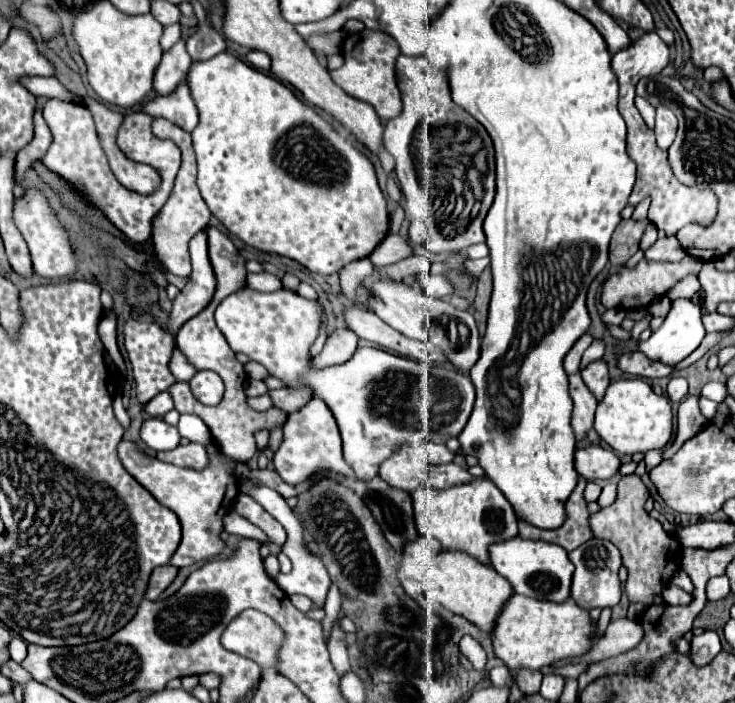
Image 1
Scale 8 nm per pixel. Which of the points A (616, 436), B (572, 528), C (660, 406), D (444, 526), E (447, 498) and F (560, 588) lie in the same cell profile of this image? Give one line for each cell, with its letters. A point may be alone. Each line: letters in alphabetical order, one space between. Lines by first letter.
A C
B
D E
F

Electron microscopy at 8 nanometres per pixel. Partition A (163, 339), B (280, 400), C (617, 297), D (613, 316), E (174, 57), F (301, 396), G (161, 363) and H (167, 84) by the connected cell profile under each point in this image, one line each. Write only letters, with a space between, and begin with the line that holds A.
A G
B F
C
D
E H

